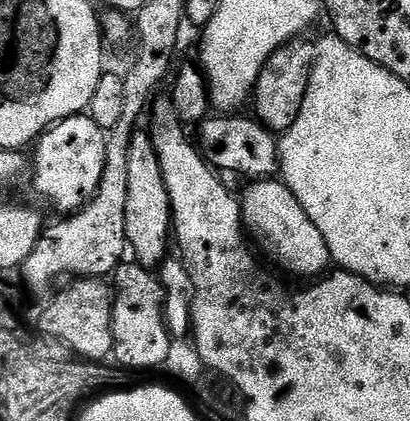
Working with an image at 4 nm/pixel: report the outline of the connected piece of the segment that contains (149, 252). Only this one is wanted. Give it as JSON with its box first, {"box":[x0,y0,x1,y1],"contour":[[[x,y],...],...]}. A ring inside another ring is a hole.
{"box":[124,133,172,268],"contour":[[[134,133],[128,144],[128,209],[124,211],[126,245],[139,266],[158,268],[168,257],[166,245],[172,242],[170,197],[160,172],[154,139],[149,133],[142,133]]]}

